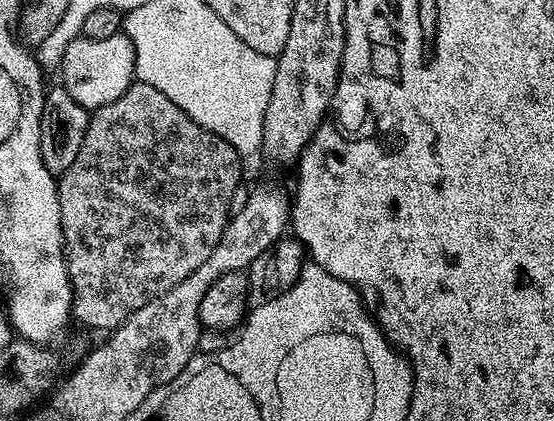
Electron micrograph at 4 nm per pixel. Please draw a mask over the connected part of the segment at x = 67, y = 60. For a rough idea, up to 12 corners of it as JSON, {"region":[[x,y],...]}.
{"region":[[80,35],[58,69],[83,108],[122,98],[134,83],[130,38]]}

